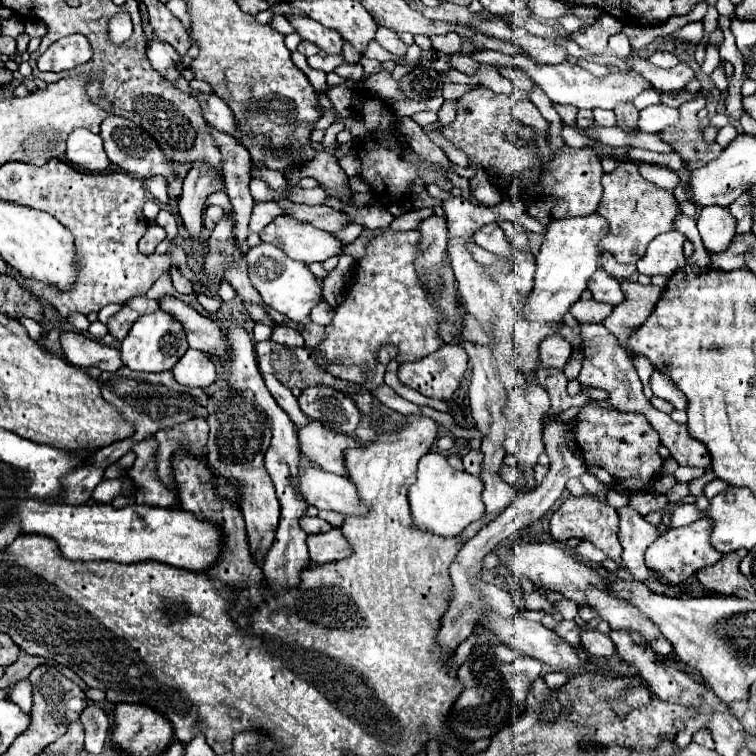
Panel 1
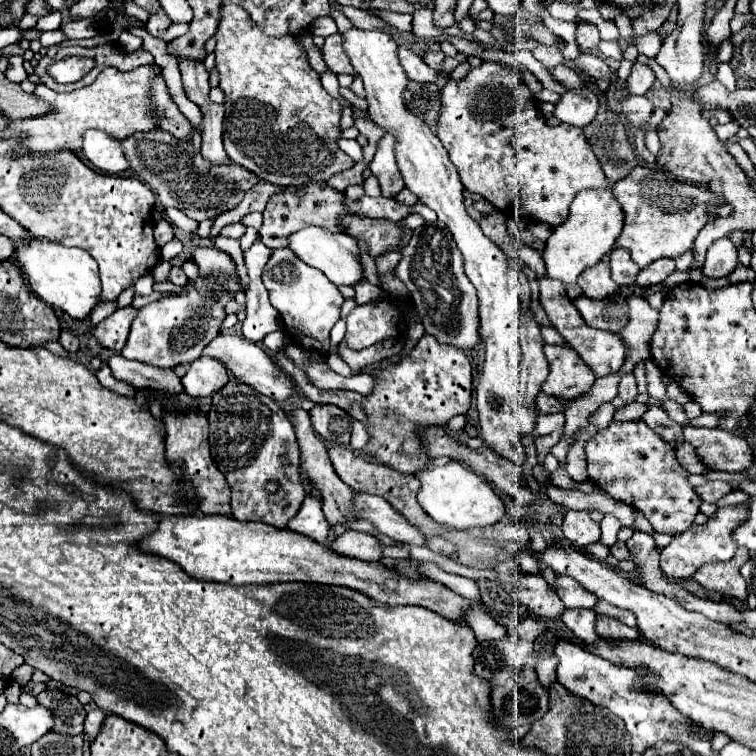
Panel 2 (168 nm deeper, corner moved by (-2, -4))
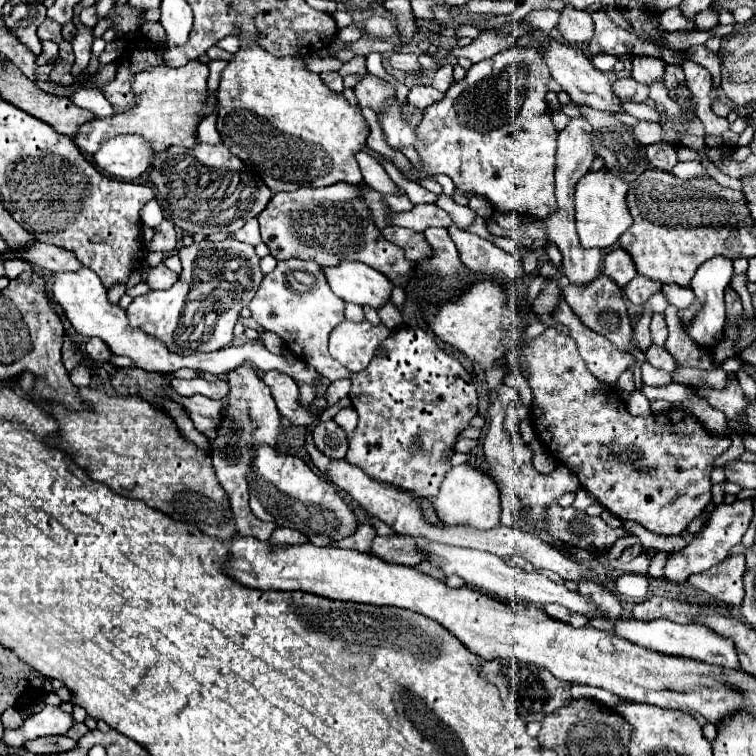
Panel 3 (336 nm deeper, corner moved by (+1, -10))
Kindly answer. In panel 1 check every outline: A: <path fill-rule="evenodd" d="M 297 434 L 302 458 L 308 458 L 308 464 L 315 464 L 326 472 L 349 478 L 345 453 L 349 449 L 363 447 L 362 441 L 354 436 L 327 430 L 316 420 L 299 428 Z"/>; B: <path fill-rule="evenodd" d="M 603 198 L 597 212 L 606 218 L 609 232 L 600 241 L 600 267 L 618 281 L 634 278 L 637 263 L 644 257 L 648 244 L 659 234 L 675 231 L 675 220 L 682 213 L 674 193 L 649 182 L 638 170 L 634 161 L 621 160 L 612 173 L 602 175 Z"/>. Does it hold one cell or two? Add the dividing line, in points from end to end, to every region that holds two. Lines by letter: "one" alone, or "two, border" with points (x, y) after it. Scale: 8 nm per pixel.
A: one
B: two, border (602, 252), (604, 250), (609, 251), (620, 262), (636, 263)

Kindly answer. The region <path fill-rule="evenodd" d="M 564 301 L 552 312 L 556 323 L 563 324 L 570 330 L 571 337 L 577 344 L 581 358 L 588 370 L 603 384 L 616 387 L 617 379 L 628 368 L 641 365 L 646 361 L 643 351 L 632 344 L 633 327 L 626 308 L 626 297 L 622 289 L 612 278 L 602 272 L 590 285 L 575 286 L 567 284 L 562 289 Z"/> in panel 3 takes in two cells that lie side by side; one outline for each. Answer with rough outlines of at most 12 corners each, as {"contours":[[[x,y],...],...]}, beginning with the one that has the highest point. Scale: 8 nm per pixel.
{"contours":[[[600,272],[590,285],[567,284],[565,303],[583,325],[607,338],[636,365],[622,289]],[[565,301],[552,315],[570,330],[599,382],[616,387],[636,365],[607,338],[583,325]]]}

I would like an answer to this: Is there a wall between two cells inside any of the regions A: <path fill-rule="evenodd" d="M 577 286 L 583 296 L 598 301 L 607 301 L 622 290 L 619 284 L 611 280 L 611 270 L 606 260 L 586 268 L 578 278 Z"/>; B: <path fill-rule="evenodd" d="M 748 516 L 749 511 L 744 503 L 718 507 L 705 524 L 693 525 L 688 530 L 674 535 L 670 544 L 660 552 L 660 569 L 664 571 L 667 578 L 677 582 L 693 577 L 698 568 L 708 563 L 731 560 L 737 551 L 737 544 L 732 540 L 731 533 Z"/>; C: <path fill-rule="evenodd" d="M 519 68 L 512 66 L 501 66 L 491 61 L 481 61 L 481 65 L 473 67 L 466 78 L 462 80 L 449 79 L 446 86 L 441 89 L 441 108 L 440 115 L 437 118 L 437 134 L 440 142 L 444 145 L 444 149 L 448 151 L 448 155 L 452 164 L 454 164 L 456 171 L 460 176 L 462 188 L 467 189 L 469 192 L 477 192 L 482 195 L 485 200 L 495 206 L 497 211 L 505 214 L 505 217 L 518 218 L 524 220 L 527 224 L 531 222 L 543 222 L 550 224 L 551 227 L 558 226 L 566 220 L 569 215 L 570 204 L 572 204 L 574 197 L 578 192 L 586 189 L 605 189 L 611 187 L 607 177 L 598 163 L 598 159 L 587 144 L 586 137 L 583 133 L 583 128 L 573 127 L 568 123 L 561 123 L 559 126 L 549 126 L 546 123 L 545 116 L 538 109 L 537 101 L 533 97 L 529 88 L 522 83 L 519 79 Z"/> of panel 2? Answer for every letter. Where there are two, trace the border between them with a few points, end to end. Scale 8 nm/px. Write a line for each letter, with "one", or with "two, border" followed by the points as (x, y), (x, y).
A: one
B: one
C: one

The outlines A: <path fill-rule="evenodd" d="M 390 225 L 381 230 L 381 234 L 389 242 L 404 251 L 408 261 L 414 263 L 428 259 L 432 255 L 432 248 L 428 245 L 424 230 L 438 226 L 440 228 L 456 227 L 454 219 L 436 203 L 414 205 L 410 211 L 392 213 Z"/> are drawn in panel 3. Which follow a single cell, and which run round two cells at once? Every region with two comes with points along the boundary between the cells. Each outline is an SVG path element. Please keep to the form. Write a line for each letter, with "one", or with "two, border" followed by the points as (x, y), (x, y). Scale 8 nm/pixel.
A: two, border (391, 224), (407, 227), (423, 232)

